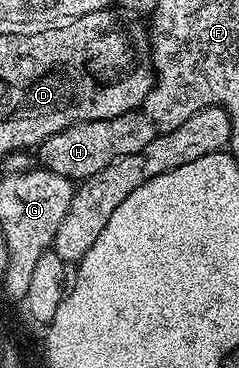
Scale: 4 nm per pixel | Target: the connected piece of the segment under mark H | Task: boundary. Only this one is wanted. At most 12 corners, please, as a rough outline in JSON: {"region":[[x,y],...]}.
{"region":[[142,112],[73,124],[37,148],[42,169],[86,180],[156,133]]}

